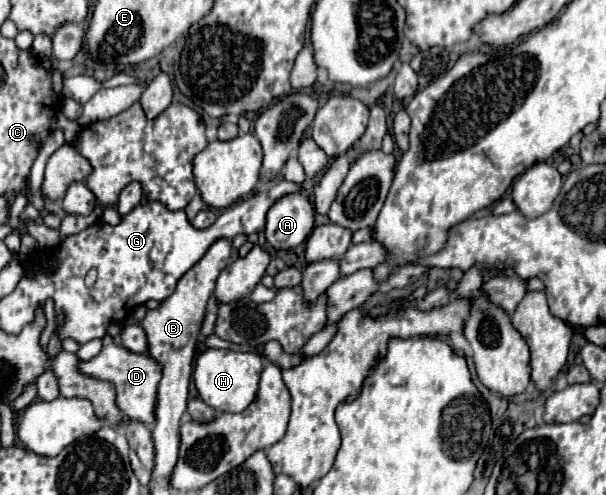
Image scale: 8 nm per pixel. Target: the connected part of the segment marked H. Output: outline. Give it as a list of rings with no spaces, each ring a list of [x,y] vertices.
[[[209,348],[203,354],[199,354],[195,362],[195,388],[199,398],[219,410],[219,412],[243,412],[255,398],[257,386],[259,386],[259,374],[263,370],[261,356],[255,352],[235,352],[235,350],[219,350]]]

